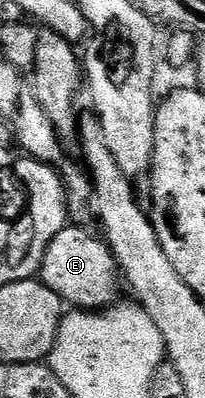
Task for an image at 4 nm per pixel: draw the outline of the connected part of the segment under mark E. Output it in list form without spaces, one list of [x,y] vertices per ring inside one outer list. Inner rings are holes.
[[[65,227],[48,244],[38,277],[69,306],[80,311],[103,311],[117,300],[116,288],[122,285],[122,277],[103,236],[96,234],[95,237],[84,228]]]

